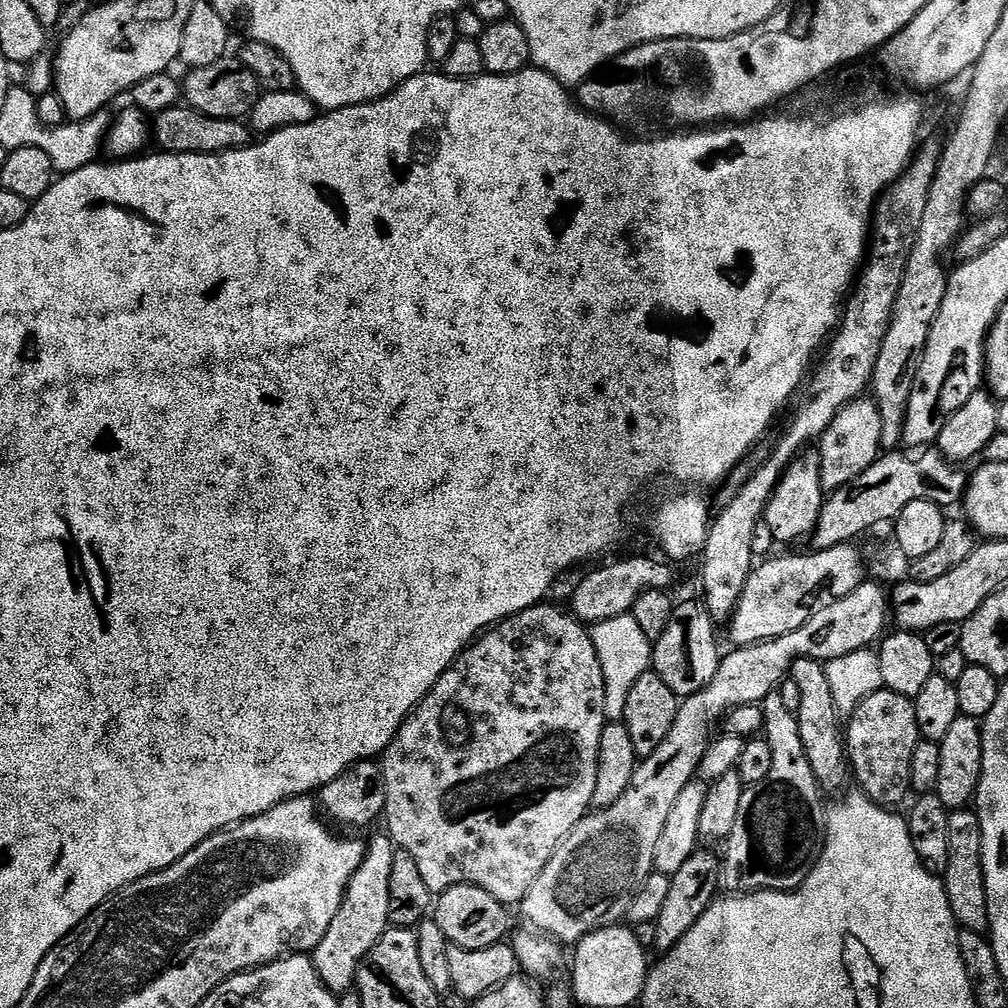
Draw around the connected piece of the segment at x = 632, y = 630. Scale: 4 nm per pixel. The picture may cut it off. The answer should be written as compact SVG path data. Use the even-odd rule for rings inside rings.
M631 614L593 624L590 631L594 650L598 650L598 662L602 662L602 676L606 682L605 717L612 722L623 721L626 698L630 698L634 682L638 682L638 678L642 678L642 674L652 668L653 641L648 640Z

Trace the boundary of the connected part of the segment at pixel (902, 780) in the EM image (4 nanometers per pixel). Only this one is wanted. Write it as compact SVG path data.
M887 690L871 692L858 707L847 717L846 722L846 756L850 761L854 780L860 783L859 791L875 804L896 806L910 796L912 783L910 782L910 758L914 758L914 750L922 739L918 730L916 705L909 697L894 694Z

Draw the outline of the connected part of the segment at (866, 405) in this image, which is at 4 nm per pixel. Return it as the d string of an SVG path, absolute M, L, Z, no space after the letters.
M859 398L846 404L837 414L824 435L819 437L820 485L825 493L837 492L842 486L854 482L874 463L881 449L881 416L875 403Z

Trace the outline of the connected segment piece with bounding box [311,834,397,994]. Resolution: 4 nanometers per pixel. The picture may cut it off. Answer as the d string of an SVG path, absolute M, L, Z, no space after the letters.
M387 834L367 841L362 866L354 878L350 878L344 901L334 916L334 922L330 922L330 930L326 930L326 938L322 938L315 952L311 953L312 964L331 992L343 994L353 991L360 965L390 927L390 870L394 867L396 853L392 838Z

